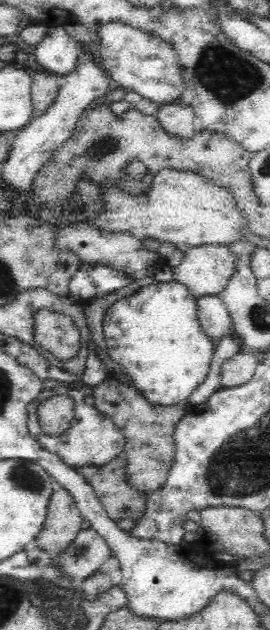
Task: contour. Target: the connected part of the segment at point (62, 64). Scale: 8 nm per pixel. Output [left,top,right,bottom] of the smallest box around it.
[34,26,81,80]

